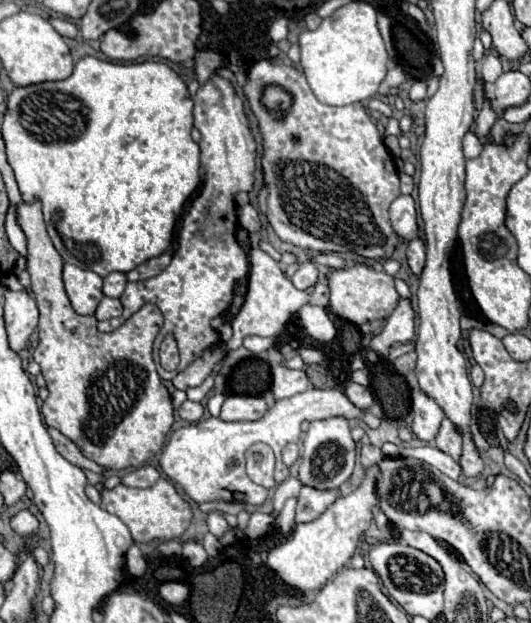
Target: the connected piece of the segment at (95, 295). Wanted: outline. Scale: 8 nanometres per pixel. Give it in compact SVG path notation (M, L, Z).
M64 264L64 286L72 308L82 316L92 316L104 298L102 278L96 272Z

